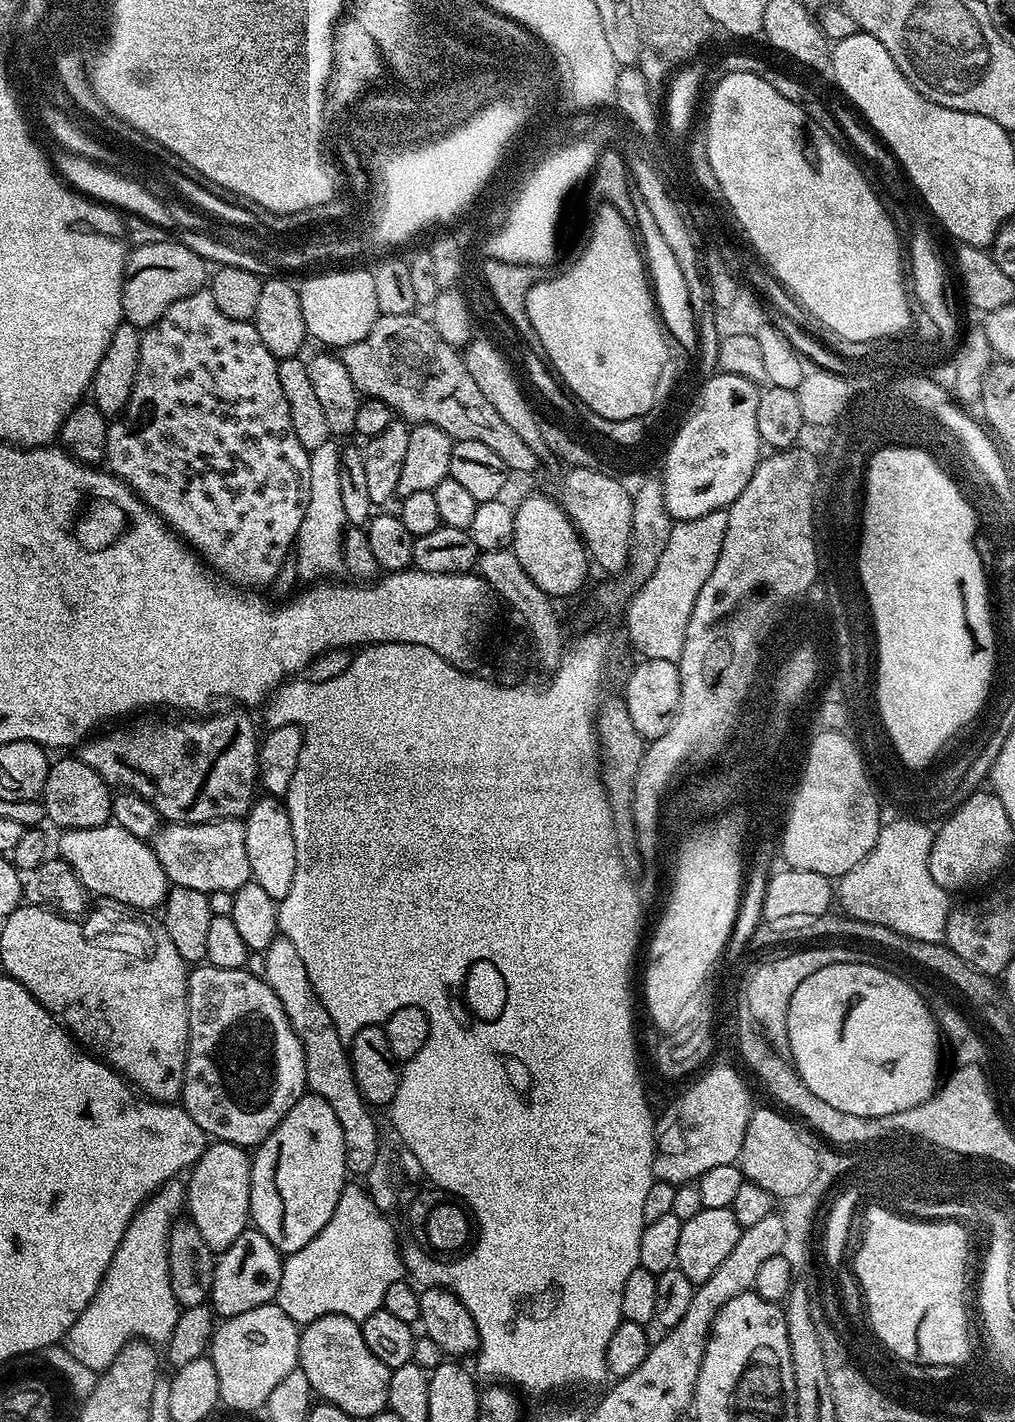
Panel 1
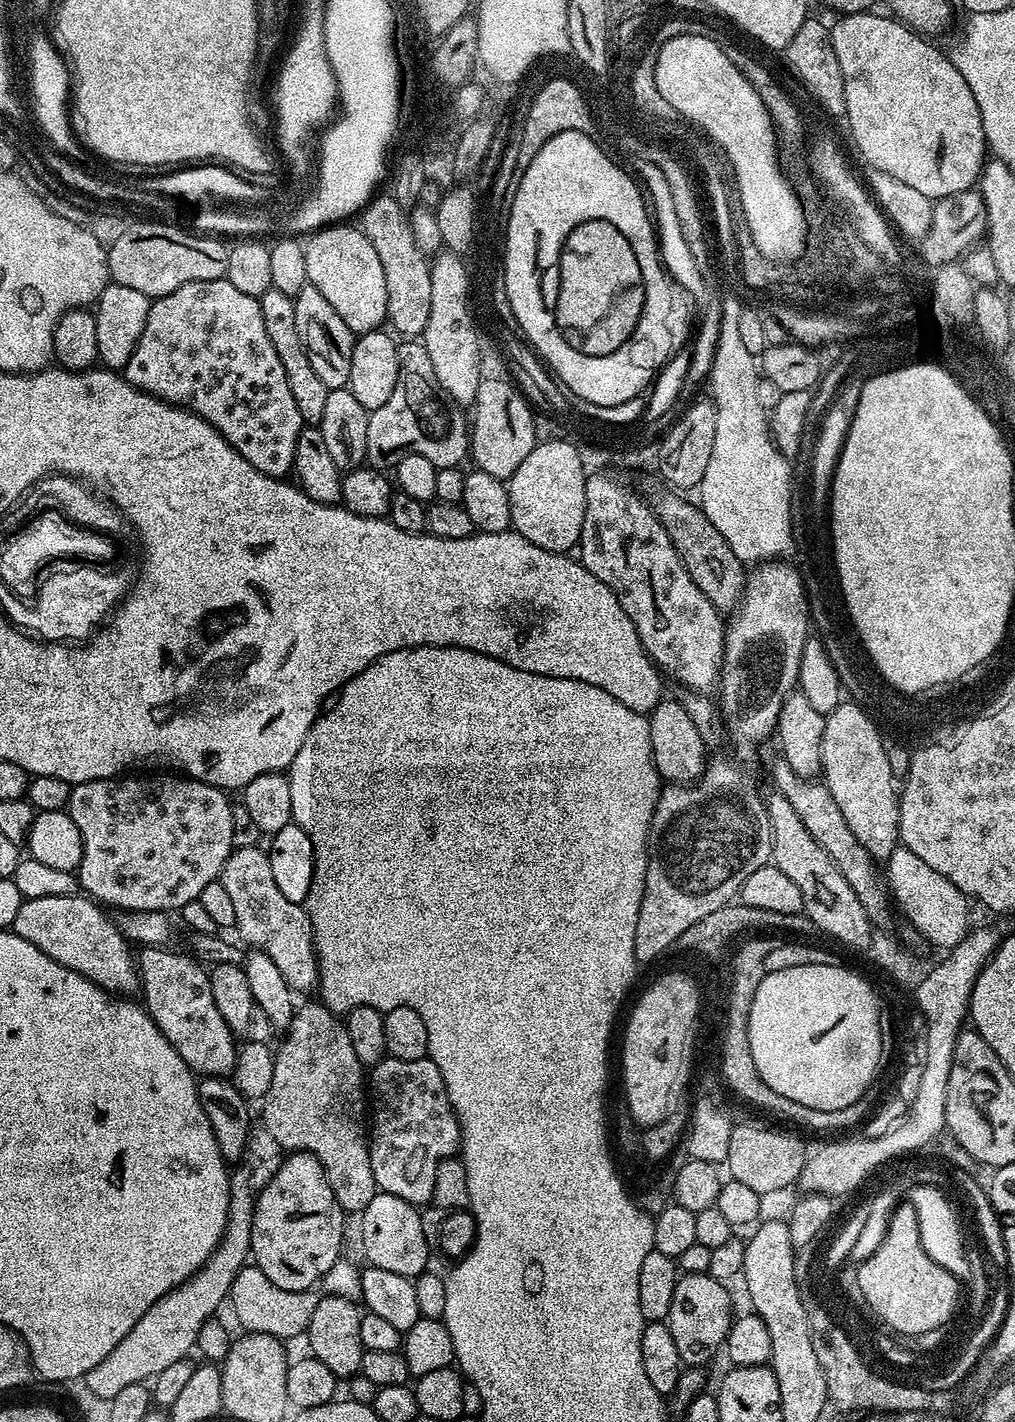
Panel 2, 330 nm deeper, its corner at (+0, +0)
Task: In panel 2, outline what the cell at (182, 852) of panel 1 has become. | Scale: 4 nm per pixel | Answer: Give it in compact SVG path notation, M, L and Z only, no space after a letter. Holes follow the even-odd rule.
M260 846L236 848L226 858L218 879L222 886L226 886L232 905L234 905L235 931L244 935L246 943L252 944L248 946L257 952L267 954L270 962L278 966L282 978L286 978L288 987L293 993L308 992L311 988L313 991L320 982L320 969L316 963L316 944L312 940L312 923L301 905L290 902L282 894L282 890L278 890L278 885L274 882L274 874L270 870L267 851Z

